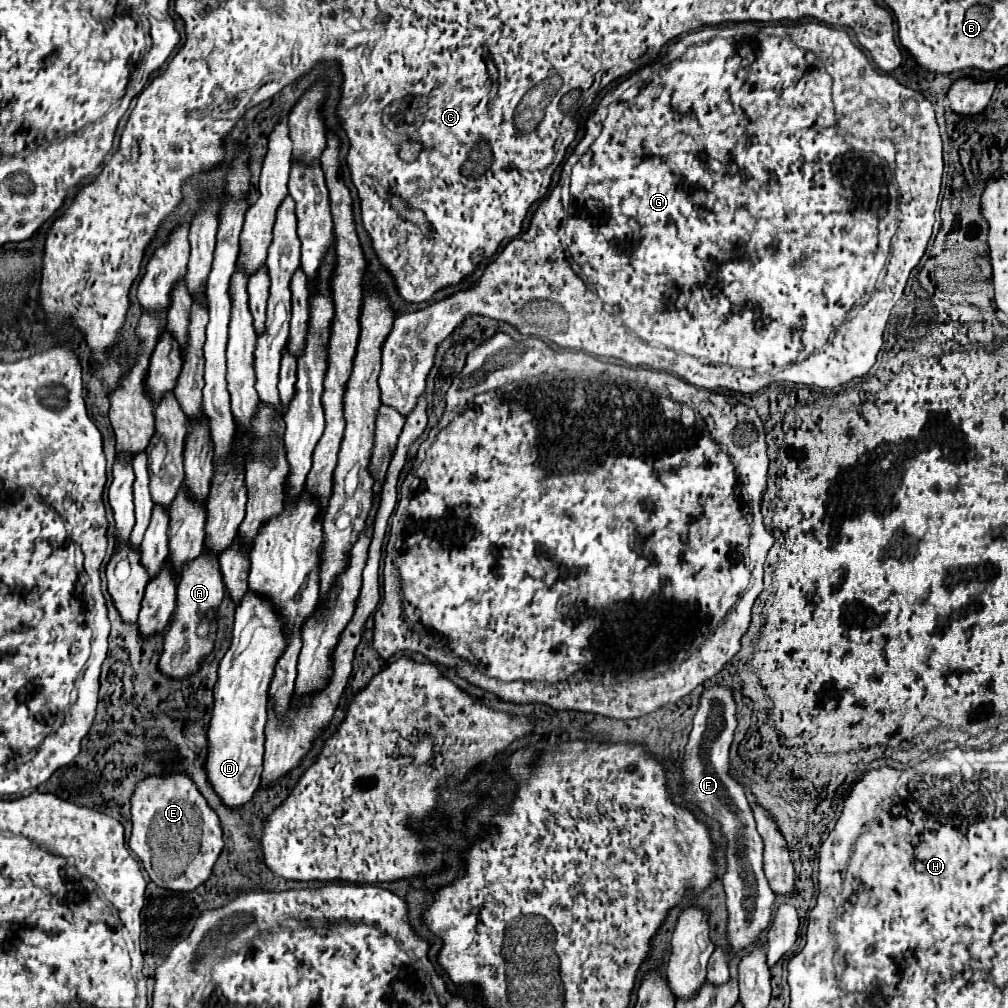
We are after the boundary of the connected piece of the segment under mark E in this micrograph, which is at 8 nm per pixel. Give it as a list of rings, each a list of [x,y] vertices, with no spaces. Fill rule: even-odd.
[[[188,776],[140,780],[132,796],[130,848],[156,886],[174,892],[196,890],[210,874],[222,852],[222,830],[216,812],[206,804]]]

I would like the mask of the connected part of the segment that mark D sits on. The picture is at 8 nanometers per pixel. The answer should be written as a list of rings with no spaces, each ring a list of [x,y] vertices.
[[[246,594],[242,604],[236,608],[230,648],[222,656],[218,666],[218,680],[214,684],[214,708],[212,708],[212,718],[208,726],[208,756],[204,764],[208,772],[208,782],[212,784],[222,804],[228,806],[230,810],[236,810],[248,804],[254,798],[256,788],[260,786],[266,704],[268,704],[266,690],[268,690],[268,682],[272,680],[272,670],[274,670],[276,658],[280,656],[280,650],[284,650],[284,636],[280,634],[280,624],[276,614],[272,614],[268,606],[260,602],[260,598],[256,598],[254,594]]]

